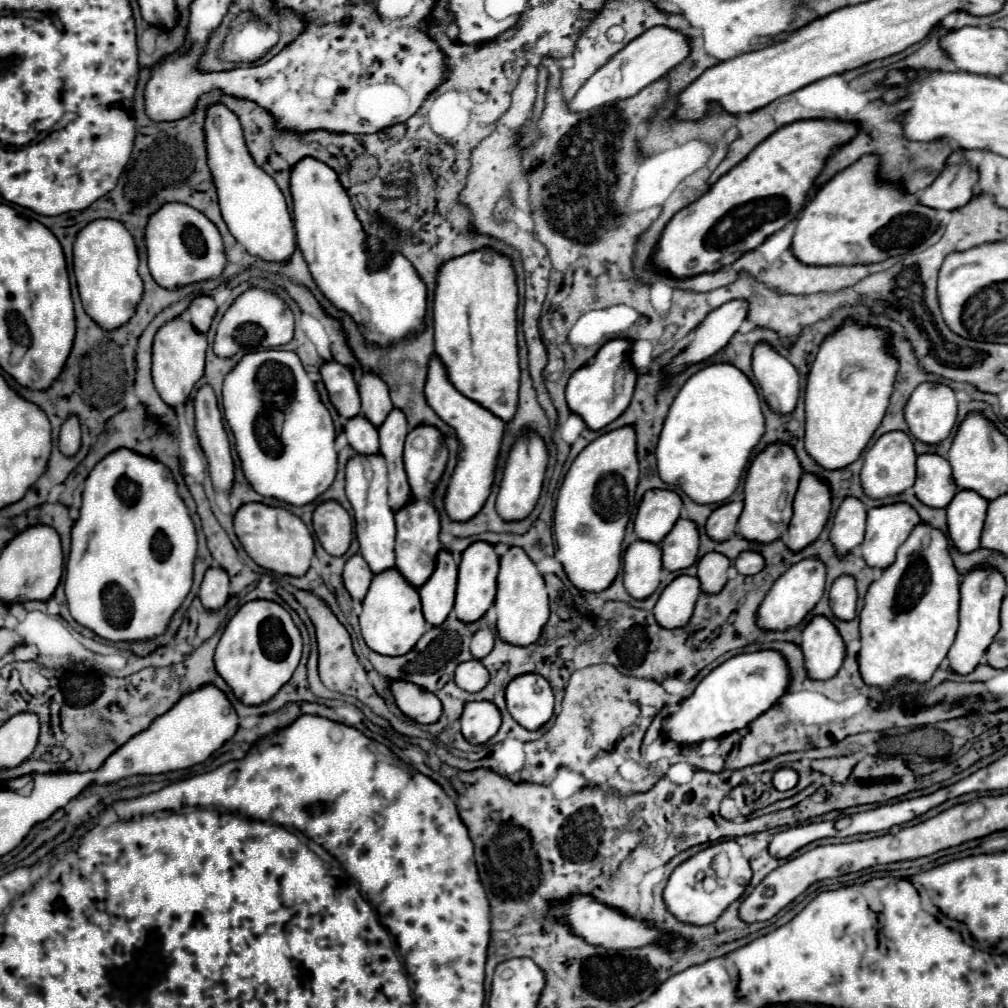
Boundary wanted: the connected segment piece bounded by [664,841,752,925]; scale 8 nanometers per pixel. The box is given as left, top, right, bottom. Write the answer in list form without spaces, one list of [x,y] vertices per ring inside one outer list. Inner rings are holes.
[[[722,841],[722,843],[716,843],[716,845],[696,853],[694,857],[690,857],[688,861],[684,861],[682,865],[678,865],[674,869],[674,873],[670,875],[670,881],[668,881],[666,889],[664,889],[664,901],[666,901],[668,909],[670,909],[670,913],[676,915],[680,921],[692,923],[692,925],[708,925],[708,923],[714,923],[720,917],[720,913],[744,893],[744,885],[740,885],[738,879],[744,879],[744,877],[750,877],[750,875],[752,873],[750,873],[748,861],[742,857],[738,843],[736,841]],[[720,853],[726,853],[728,859],[730,859],[730,875],[726,879],[716,879],[718,889],[708,893],[702,887],[702,879],[706,875],[714,873],[712,871],[712,861]]]

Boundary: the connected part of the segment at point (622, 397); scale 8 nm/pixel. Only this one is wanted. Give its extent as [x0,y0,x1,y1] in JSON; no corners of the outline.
[566,339,636,431]

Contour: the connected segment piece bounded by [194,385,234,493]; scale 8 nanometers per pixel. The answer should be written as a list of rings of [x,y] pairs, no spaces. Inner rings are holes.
[[[202,385],[196,391],[194,415],[196,415],[196,435],[208,459],[212,483],[216,491],[228,493],[234,481],[234,461],[230,455],[230,443],[224,431],[218,401],[210,385]]]

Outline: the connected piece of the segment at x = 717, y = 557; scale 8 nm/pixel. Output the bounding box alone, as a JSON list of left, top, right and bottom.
[698,553,730,593]

